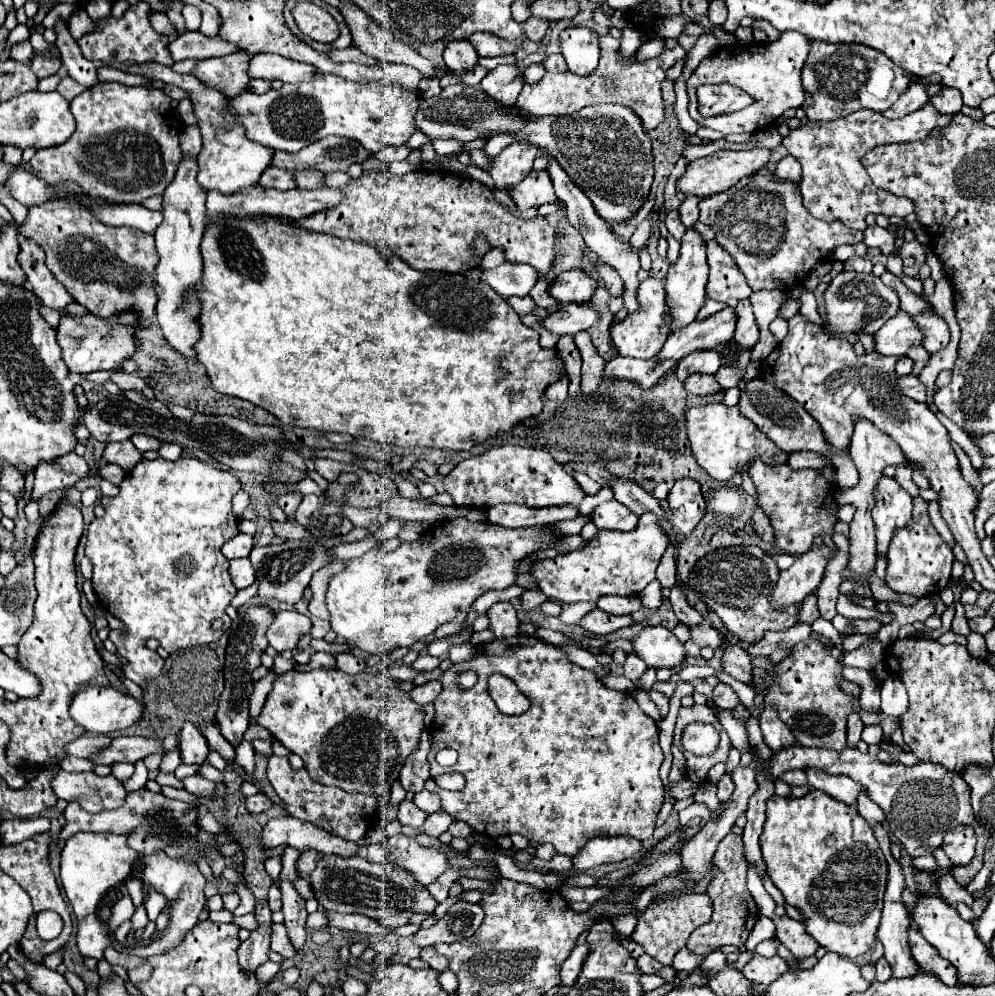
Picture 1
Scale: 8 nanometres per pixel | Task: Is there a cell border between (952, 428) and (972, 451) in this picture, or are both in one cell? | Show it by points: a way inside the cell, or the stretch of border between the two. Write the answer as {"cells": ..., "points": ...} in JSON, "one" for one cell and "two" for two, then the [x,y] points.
{"cells":"one","points":[[962,439]]}

